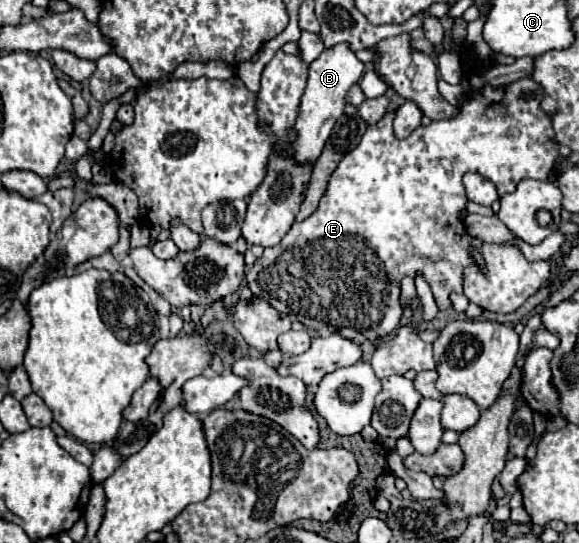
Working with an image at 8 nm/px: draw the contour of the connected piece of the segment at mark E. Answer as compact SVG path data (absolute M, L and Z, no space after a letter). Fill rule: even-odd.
M530 76L528 78L520 78L508 86L500 86L500 88L492 88L492 86L484 86L482 90L474 92L464 104L462 104L462 112L460 116L452 118L452 120L438 120L438 122L432 122L430 126L418 126L410 136L406 138L396 138L394 136L394 130L392 130L392 122L394 122L394 110L388 112L378 124L372 124L368 126L368 130L364 132L360 144L348 152L336 172L332 174L330 178L330 184L328 184L328 190L324 194L324 198L320 200L320 206L318 210L308 216L306 220L302 222L296 222L292 226L292 230L282 238L280 244L276 246L270 246L270 248L264 248L264 254L254 262L254 266L248 270L246 274L246 282L252 290L252 296L258 296L258 298L264 298L266 302L270 302L276 310L280 312L292 312L292 316L302 322L306 328L310 330L316 330L316 332L324 332L324 334L330 334L330 332L338 332L338 334L344 334L344 338L352 338L352 340L378 340L378 338L386 338L390 336L398 326L400 326L400 318L402 318L402 304L400 304L400 280L404 276L412 276L416 278L418 274L422 274L422 278L430 284L432 288L432 294L436 298L436 304L440 310L446 310L452 306L450 302L450 294L462 294L462 284L464 284L464 270L472 264L478 264L482 274L484 274L484 258L482 258L482 242L476 240L474 236L470 236L466 230L464 230L464 222L462 222L462 214L464 214L464 206L466 206L466 198L464 198L464 190L462 190L462 176L466 172L478 172L482 178L488 178L498 194L508 194L512 190L516 190L516 184L524 178L536 178L536 180L546 180L550 170L554 168L556 160L558 160L558 148L556 144L552 142L554 140L554 130L552 130L552 124L550 124L550 116L546 112L542 112L540 108L540 102L544 98L544 90L540 84L536 84ZM440 158L448 158L452 162L452 174L448 174L442 166L440 166Z

